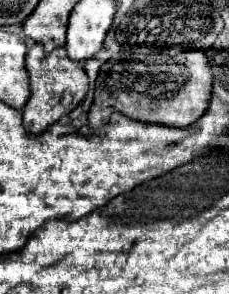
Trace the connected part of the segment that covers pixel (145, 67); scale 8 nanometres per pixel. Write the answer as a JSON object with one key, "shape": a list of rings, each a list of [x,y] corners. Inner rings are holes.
{"shape":[[[190,50],[184,52],[184,62],[178,64],[176,60],[164,62],[164,64],[144,64],[138,60],[108,60],[102,64],[96,80],[96,94],[94,94],[94,104],[88,112],[88,124],[92,128],[100,128],[108,122],[108,116],[112,112],[122,112],[128,118],[142,120],[142,122],[158,122],[166,126],[190,126],[196,122],[204,112],[206,104],[210,100],[210,90],[212,90],[212,66],[208,62],[208,56],[202,50]]]}

